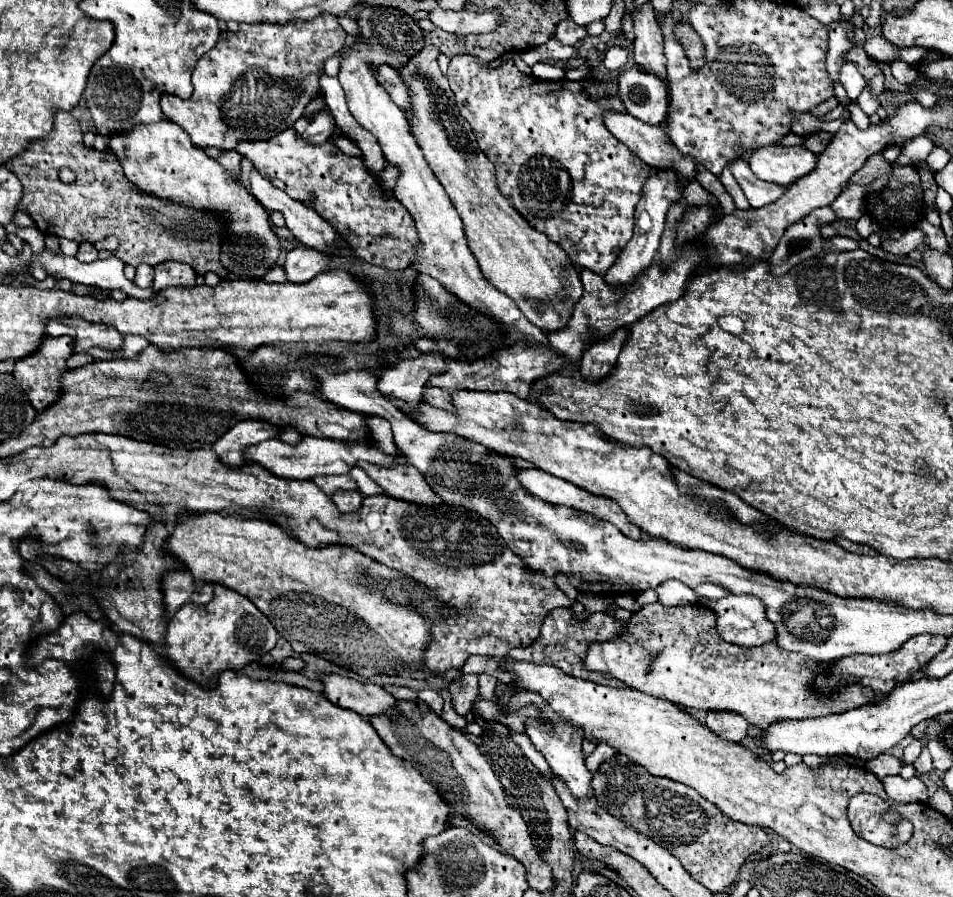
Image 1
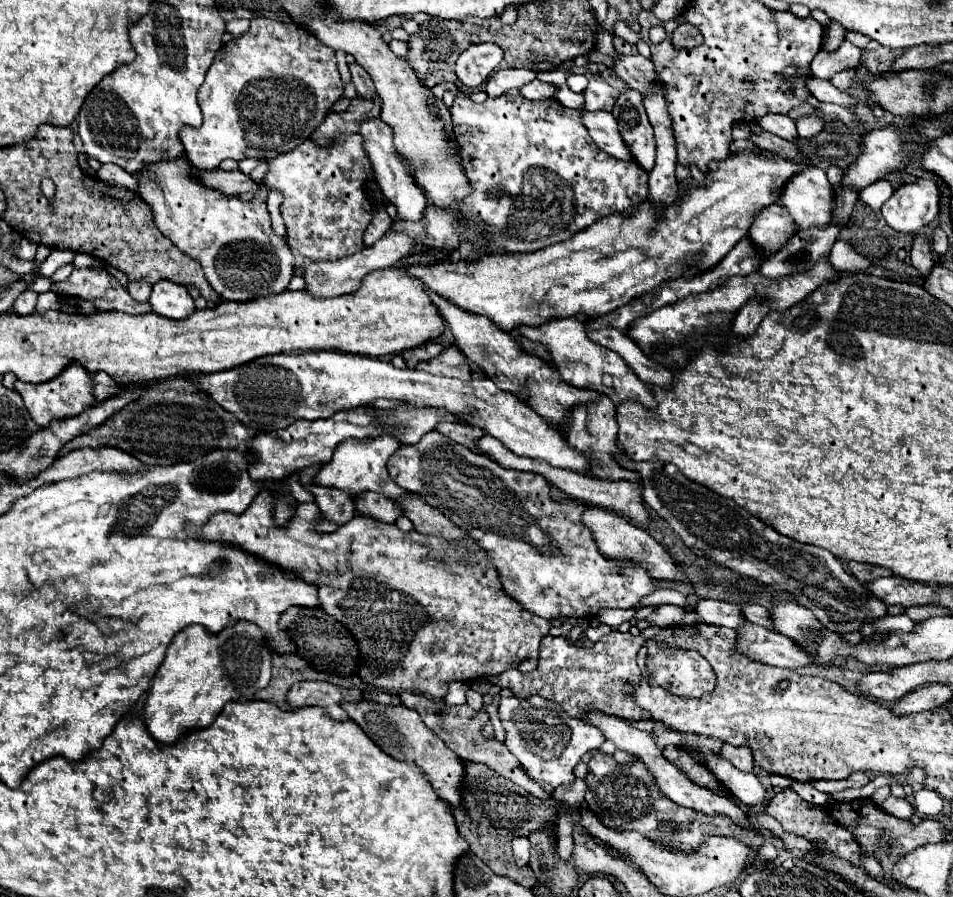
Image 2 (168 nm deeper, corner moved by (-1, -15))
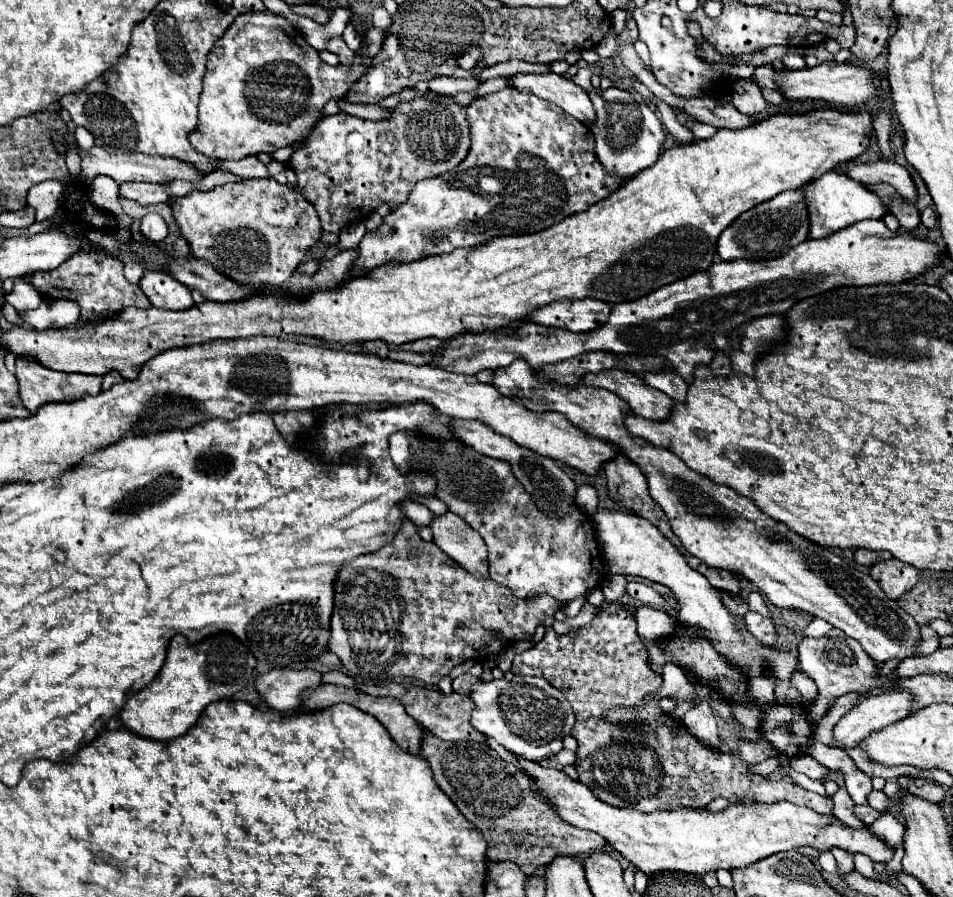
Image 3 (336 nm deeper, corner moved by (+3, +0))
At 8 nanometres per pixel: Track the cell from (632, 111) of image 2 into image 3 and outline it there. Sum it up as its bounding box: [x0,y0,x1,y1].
[590,87,664,177]

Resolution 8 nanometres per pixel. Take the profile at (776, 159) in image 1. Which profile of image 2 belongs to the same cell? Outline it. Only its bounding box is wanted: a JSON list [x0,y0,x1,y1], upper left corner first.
[780,166,836,230]

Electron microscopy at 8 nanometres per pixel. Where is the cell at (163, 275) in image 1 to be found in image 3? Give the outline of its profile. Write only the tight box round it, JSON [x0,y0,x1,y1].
[140,271,194,311]

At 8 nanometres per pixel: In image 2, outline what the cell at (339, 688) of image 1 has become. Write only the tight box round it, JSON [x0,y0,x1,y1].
[286,682,360,720]

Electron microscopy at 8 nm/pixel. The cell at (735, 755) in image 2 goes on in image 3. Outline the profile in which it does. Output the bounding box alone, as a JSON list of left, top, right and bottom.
[738,739,778,765]

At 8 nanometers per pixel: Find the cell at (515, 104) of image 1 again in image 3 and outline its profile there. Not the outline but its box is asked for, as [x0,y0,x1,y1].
[356,87,628,271]

